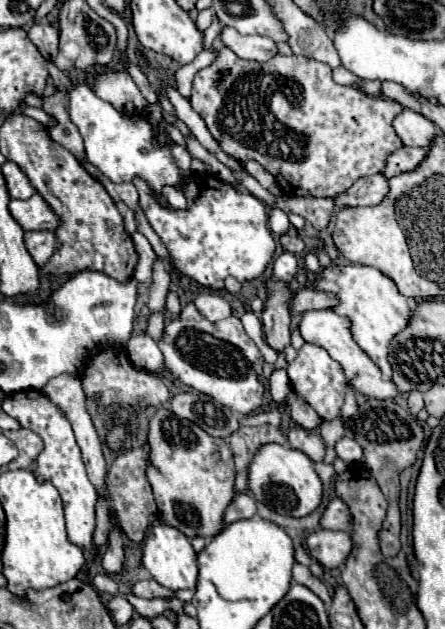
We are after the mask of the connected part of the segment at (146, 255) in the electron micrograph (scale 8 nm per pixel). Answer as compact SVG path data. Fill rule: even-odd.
M135 232L133 236L133 244L135 244L135 252L137 252L137 266L135 266L135 278L141 284L141 292L147 292L147 286L151 284L151 272L153 272L153 262L155 262L155 252L151 248L151 244L147 242L147 238L141 232Z

